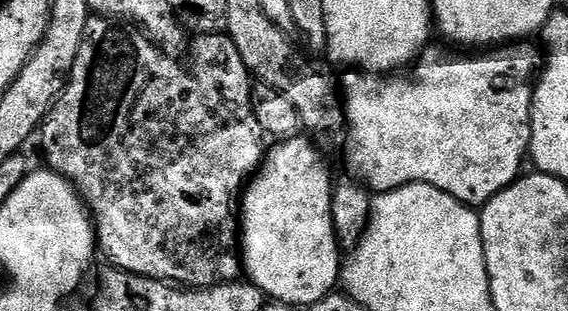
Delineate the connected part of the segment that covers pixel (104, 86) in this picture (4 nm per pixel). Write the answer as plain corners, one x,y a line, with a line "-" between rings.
106,17
88,18
85,25
85,37
81,41
81,49
77,53
77,61
71,70
71,77
62,95
55,100
55,105
47,118
41,124
43,135
43,151
47,154
46,166
65,176
72,187
79,192
88,212
93,216
95,238
100,252
107,254
112,268
128,271
131,275
140,275
156,279
162,283
182,285
187,289
201,287
220,287
226,283
240,282
245,268
241,262
241,243
237,238
237,204
241,192
249,177
263,165
269,150
268,140
263,134
257,116
253,114
251,89
253,77
241,61
241,53
237,53
237,45
226,33
219,35
203,35
191,47
191,71
182,67
175,60
174,54
168,53
162,47
151,42
146,34
139,29
126,31
126,26

